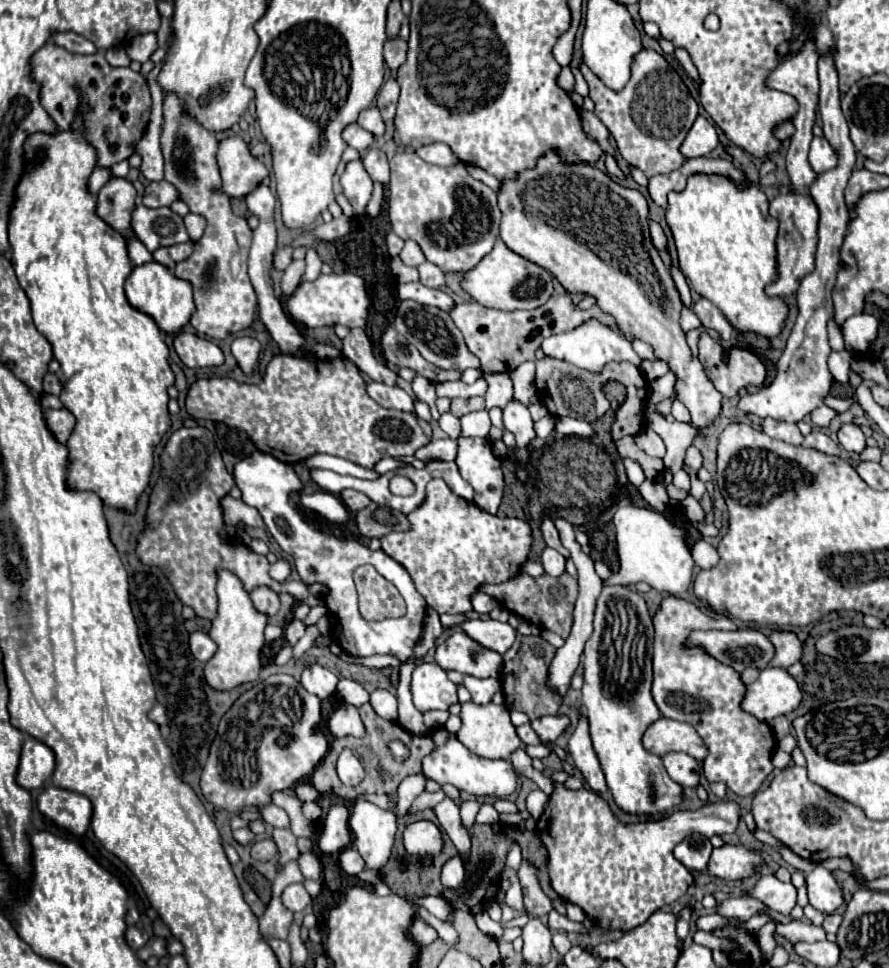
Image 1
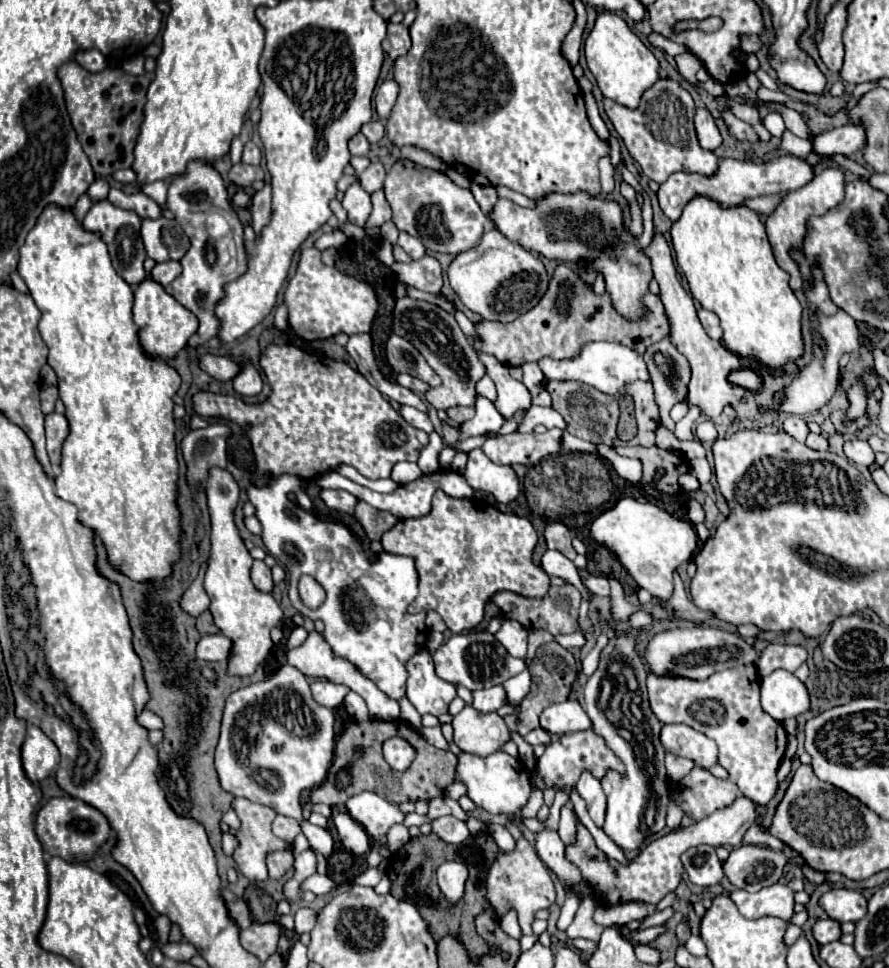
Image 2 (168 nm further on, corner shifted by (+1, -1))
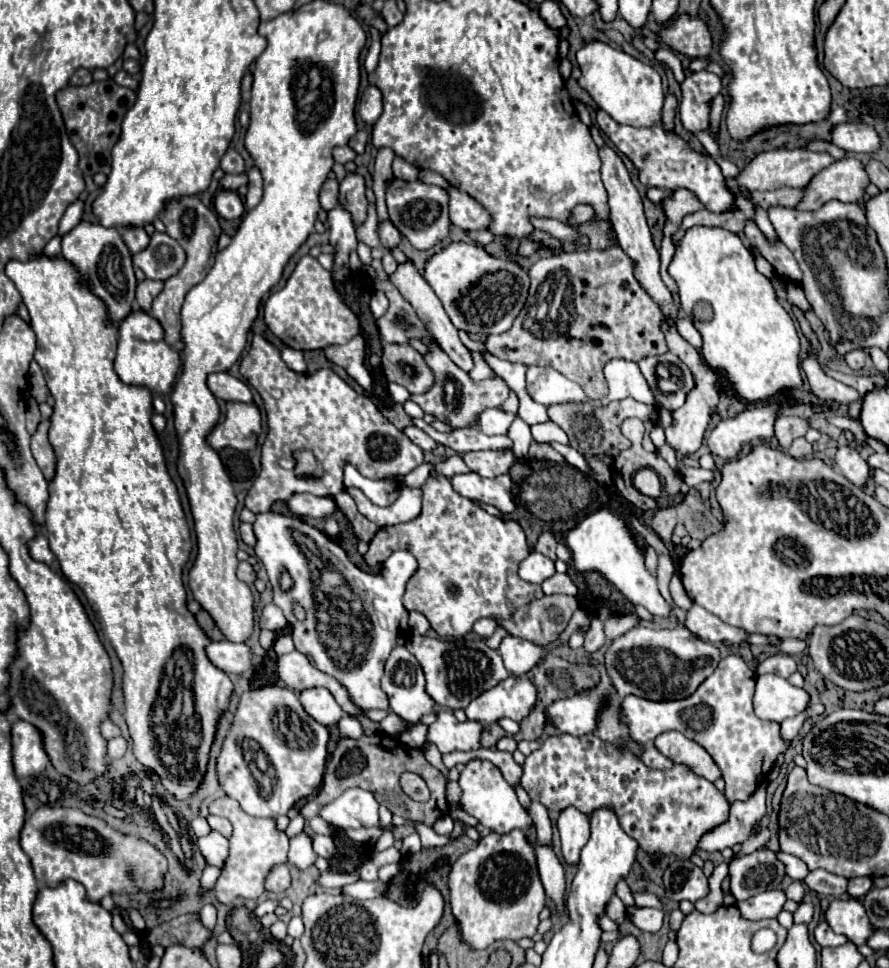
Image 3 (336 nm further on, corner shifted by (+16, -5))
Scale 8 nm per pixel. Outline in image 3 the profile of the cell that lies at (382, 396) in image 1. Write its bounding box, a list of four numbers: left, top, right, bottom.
[404,426,438,452]

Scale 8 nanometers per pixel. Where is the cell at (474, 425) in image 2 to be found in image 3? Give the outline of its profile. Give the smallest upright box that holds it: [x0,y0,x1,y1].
[478,408,516,434]

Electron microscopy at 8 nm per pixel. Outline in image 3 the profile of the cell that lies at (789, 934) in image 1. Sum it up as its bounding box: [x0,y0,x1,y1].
[814,922,848,946]

